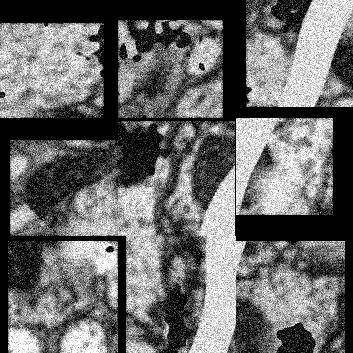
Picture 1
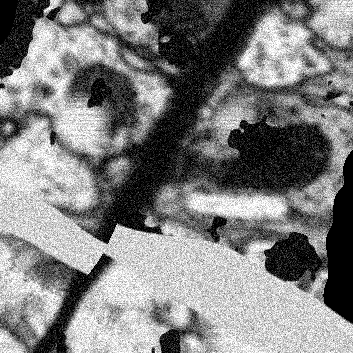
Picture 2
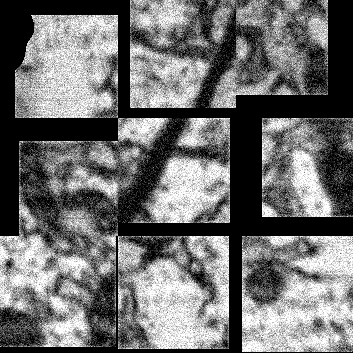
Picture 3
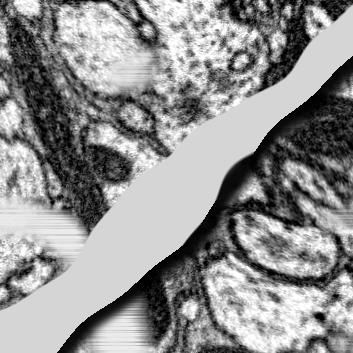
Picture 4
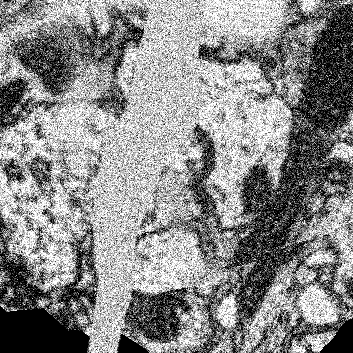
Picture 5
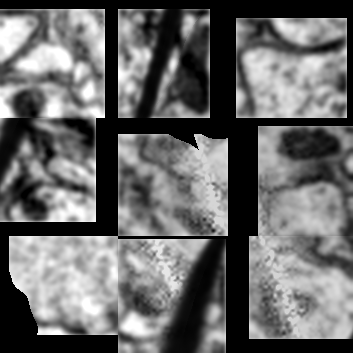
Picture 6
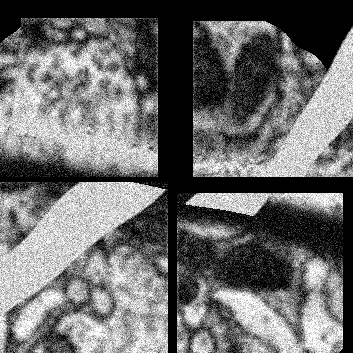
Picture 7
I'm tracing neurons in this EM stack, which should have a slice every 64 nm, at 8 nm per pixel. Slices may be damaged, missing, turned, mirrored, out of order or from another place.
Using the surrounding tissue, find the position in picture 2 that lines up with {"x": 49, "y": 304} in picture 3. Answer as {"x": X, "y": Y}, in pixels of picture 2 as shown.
{"x": 75, "y": 47}

